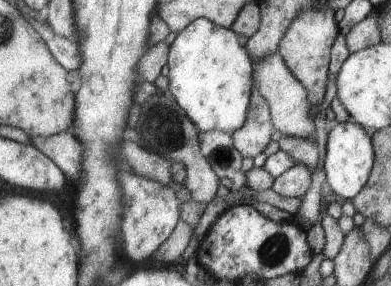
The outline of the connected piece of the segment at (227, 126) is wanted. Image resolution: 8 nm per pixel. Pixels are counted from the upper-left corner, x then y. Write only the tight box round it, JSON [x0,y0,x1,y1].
[166,17,254,133]

